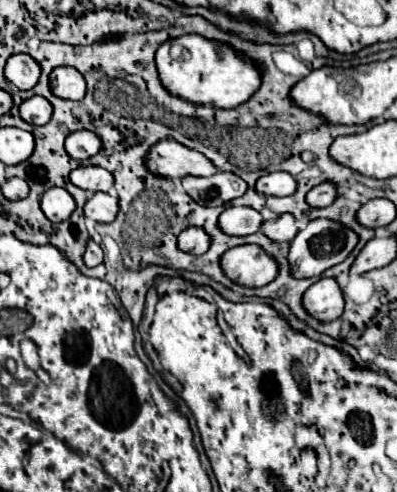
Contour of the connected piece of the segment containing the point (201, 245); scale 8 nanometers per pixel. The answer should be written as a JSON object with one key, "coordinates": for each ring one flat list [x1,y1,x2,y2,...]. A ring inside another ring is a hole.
{"coordinates":[[195,226,185,228,185,230,179,234,179,238,177,238,179,250,189,252,189,254,195,254,195,256,205,254,207,248,209,248,209,242,211,242,211,238,209,238,201,228,195,228]]}

